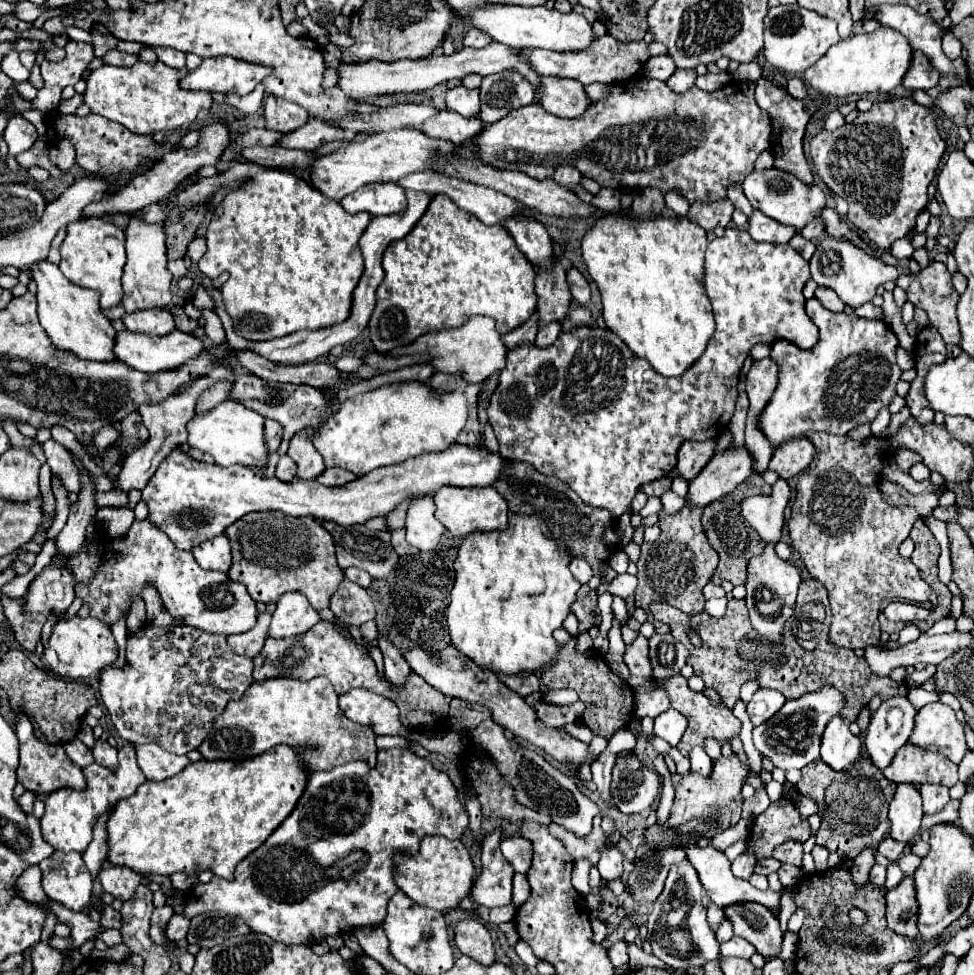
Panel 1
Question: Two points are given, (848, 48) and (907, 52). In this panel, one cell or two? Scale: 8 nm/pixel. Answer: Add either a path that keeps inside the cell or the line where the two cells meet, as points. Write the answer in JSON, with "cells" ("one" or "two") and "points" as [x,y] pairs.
{"cells":"one","points":[[878,61]]}

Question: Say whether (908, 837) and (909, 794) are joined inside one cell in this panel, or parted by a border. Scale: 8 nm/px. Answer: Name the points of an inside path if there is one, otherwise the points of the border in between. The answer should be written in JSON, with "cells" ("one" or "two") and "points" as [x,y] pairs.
{"cells":"one","points":[[906,816]]}

